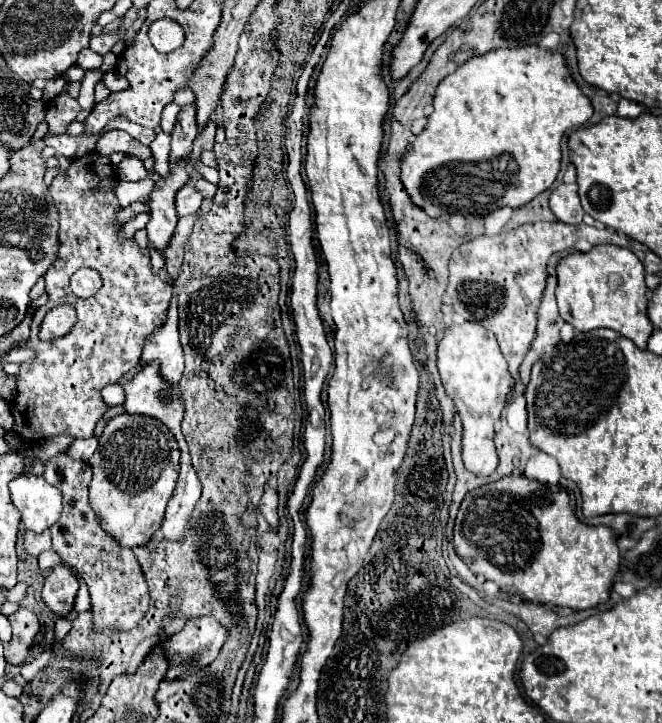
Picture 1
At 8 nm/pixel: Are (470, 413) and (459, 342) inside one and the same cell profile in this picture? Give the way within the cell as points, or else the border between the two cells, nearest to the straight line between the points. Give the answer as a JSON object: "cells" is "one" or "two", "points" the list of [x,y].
{"cells":"one","points":[[476,376]]}

